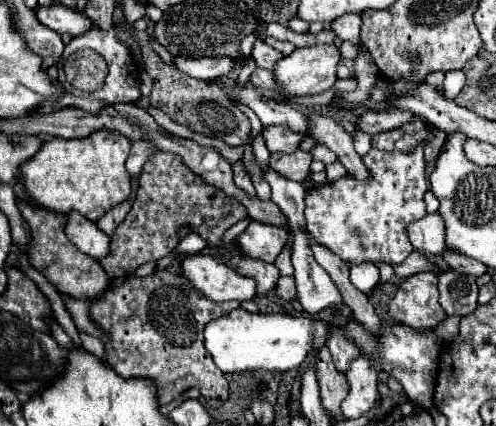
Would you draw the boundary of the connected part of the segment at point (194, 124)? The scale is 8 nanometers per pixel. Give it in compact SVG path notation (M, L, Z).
M134 29L134 37L138 39L138 43L142 47L144 69L154 81L152 95L150 95L150 105L152 107L162 109L176 123L186 125L192 131L198 131L198 133L208 135L208 137L222 139L230 147L238 147L238 145L244 145L248 141L248 135L250 135L250 121L248 121L248 117L234 103L230 103L230 99L224 95L224 91L220 91L220 87L216 87L212 81L192 79L192 77L180 73L178 69L166 65L160 59L160 55L150 47L152 37L146 31L136 31Z

